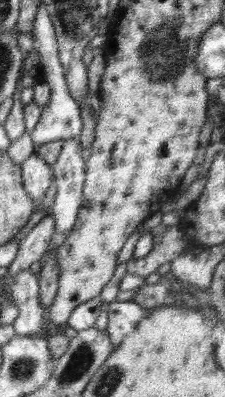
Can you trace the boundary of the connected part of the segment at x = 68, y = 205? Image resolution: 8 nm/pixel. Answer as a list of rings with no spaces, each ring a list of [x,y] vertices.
[[[79,139],[64,140],[63,149],[57,161],[56,167],[55,201],[51,207],[52,216],[56,218],[57,231],[69,234],[76,226],[80,210],[84,204],[85,173],[84,157],[81,157],[81,143]]]

